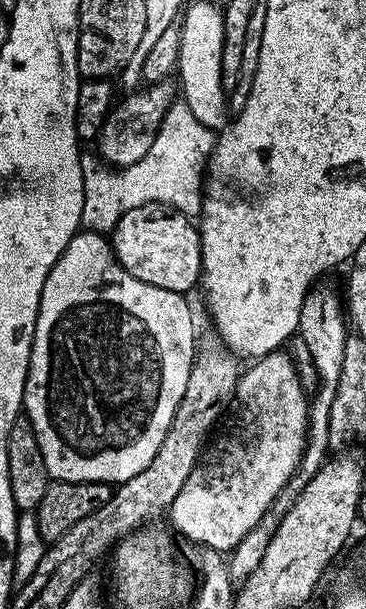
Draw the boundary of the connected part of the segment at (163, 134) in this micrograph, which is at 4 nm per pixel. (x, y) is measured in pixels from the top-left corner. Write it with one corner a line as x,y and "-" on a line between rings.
186,106
170,107
143,161
135,161
135,165
120,168
110,179
100,179
92,173
85,174
81,227
87,231
111,233
123,213
131,213
131,209
148,203
165,203
190,217
200,216
201,192
214,142
215,131
200,124

